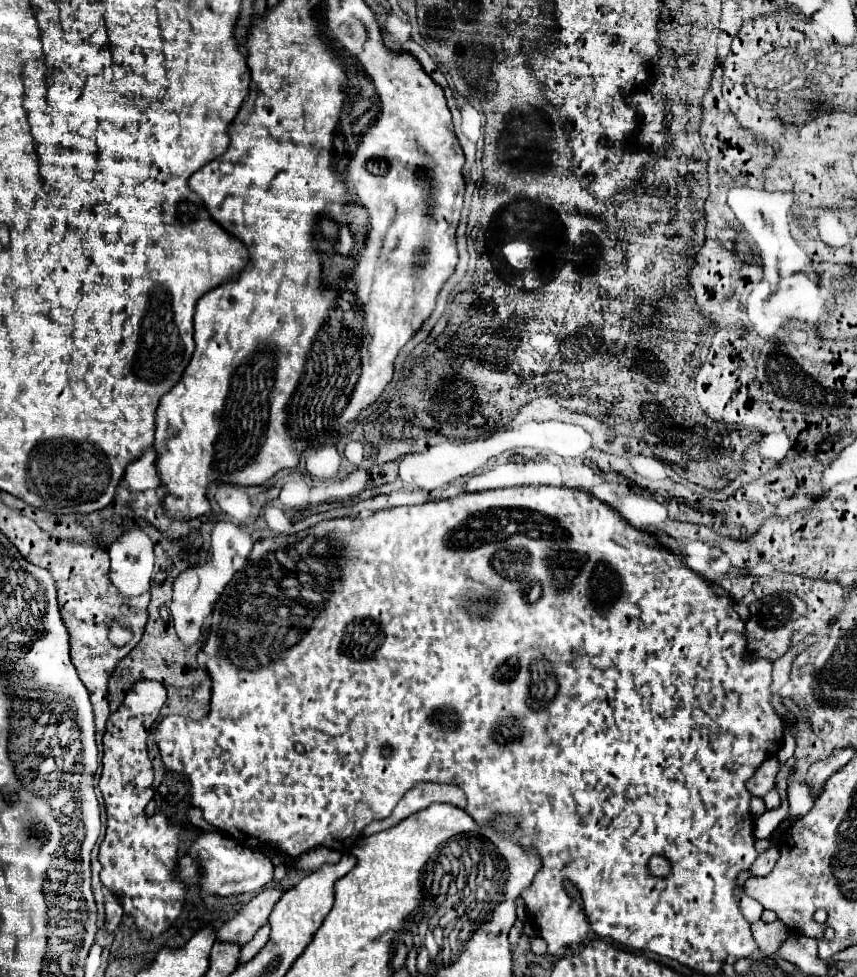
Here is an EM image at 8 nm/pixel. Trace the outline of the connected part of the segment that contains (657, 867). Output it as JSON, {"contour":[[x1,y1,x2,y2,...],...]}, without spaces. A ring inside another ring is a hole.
{"contour":[[653,856,649,860,649,872,653,876,667,876,671,872,671,864,669,864,669,860,665,856]]}

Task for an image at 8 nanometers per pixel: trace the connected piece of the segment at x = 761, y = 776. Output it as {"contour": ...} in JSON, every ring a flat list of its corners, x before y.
{"contour":[[775,756,767,758,767,762,763,762,763,766,759,766,755,776,751,780,747,780,747,790,751,792,751,796,763,798,769,790,773,790,777,770,779,770,779,760]]}

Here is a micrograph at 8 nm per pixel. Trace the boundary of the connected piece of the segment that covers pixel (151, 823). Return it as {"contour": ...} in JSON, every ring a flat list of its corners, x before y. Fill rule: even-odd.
{"contour":[[139,680,125,696,123,704,117,712,113,712,107,720,107,730,103,736,103,774,99,780,99,789,105,798,107,808,107,834,99,848,99,862,103,864,100,872,101,884,109,888,119,900,125,914,133,916,137,928,143,936,159,936,165,932,181,914,185,884,177,878,177,846,179,846,179,826,173,826,165,814,155,814,151,818,145,816,145,808,153,798,153,768,147,756,147,732,159,716,159,710,167,698,165,686,155,680]]}

